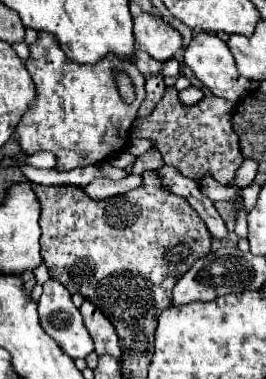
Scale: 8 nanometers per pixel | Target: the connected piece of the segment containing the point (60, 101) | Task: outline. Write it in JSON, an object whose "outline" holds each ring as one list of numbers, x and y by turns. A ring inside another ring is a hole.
{"outline":[[40,34,38,42,30,46,30,58,26,68,36,84,38,100,22,116,16,136,20,148,32,156,38,152,52,152,56,156,54,170,68,172,82,166,108,162,114,154,124,152,132,134,132,122,136,120,136,110,142,104,144,76,132,62,118,62,118,58,106,58,98,66,78,66,70,62,60,50,58,42,48,34],[122,70,130,76,134,84,136,100,132,104,124,102,116,84,116,72]]}

